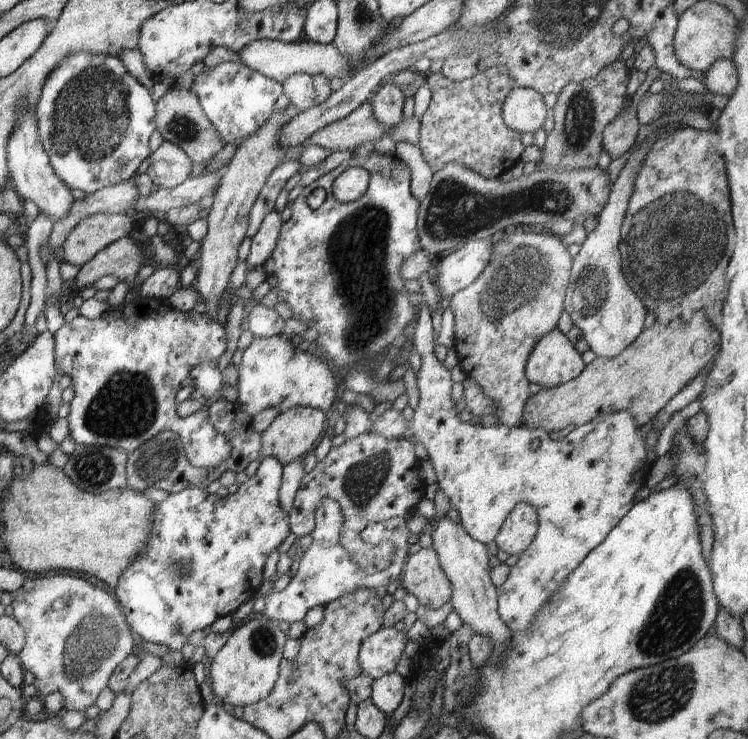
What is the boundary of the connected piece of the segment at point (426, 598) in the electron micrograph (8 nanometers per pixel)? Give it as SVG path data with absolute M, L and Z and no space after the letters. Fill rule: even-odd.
M433 548L409 554L400 580L400 585L407 594L416 596L420 606L438 610L450 602L452 584Z

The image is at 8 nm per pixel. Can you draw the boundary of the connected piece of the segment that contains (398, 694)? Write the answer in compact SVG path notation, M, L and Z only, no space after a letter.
M396 672L386 674L373 681L372 702L385 714L392 715L404 698L408 680Z

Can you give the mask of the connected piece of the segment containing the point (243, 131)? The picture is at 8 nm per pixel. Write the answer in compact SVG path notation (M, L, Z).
M232 62L208 68L194 76L190 92L196 94L200 108L222 138L224 146L236 144L240 146L250 134L260 130L274 113L276 100L282 96L284 88L281 82L262 76L259 72L244 66L242 63Z

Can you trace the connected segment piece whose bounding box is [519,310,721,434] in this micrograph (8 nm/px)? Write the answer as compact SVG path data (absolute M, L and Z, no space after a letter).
M704 310L696 311L688 324L672 322L664 326L655 321L619 356L596 357L578 378L530 395L519 425L542 428L550 434L571 424L582 426L603 414L628 410L642 428L718 354L720 337Z

